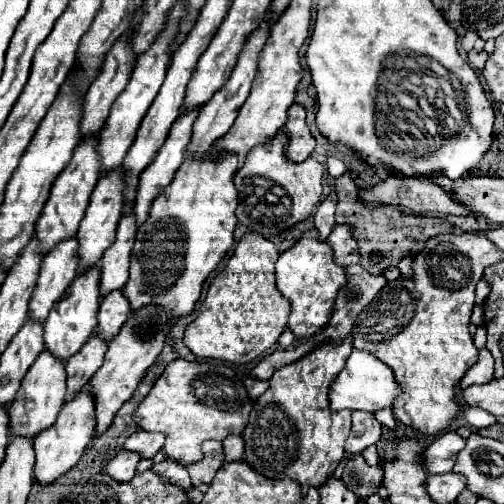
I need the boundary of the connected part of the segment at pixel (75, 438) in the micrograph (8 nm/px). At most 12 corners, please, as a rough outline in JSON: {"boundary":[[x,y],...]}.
{"boundary":[[90,386],[36,434],[34,478],[50,484],[76,466],[96,432]]}

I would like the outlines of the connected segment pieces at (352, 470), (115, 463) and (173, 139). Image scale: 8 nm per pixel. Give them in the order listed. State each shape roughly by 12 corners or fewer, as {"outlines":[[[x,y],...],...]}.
{"outlines":[[[352,454],[342,480],[358,498],[378,492],[382,472]],[[120,450],[104,472],[128,482],[136,474],[140,456]],[[200,106],[174,120],[136,190],[138,224],[186,156]]]}

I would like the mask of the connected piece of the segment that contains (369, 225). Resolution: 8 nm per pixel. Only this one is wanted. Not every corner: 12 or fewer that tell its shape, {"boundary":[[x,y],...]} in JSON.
{"boundary":[[350,172],[336,178],[336,222],[350,224],[360,264],[382,268],[454,232],[442,218],[366,208]]}

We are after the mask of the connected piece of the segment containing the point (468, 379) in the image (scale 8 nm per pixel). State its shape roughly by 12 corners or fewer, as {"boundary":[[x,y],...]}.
{"boundary":[[486,348],[478,362],[464,374],[460,384],[482,384],[492,380],[494,358]]}

